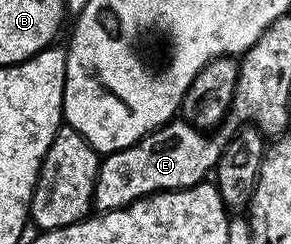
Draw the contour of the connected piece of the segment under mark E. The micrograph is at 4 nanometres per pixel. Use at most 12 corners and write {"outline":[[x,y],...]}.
{"outline":[[182,120],[106,155],[96,211],[204,181],[225,142]]}

